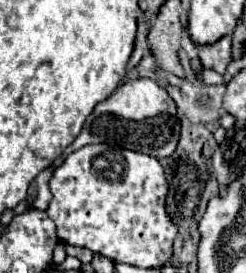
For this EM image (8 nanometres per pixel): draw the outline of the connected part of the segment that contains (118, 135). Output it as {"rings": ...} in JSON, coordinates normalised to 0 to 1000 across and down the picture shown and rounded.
{"rings":[[[553,286],[488,308],[472,337],[407,374],[350,432],[325,498],[252,557],[252,586],[350,527],[472,527],[545,557],[577,557],[626,579],[683,579],[707,564],[732,498],[732,440],[715,425],[715,381],[683,337],[626,293]]]}

